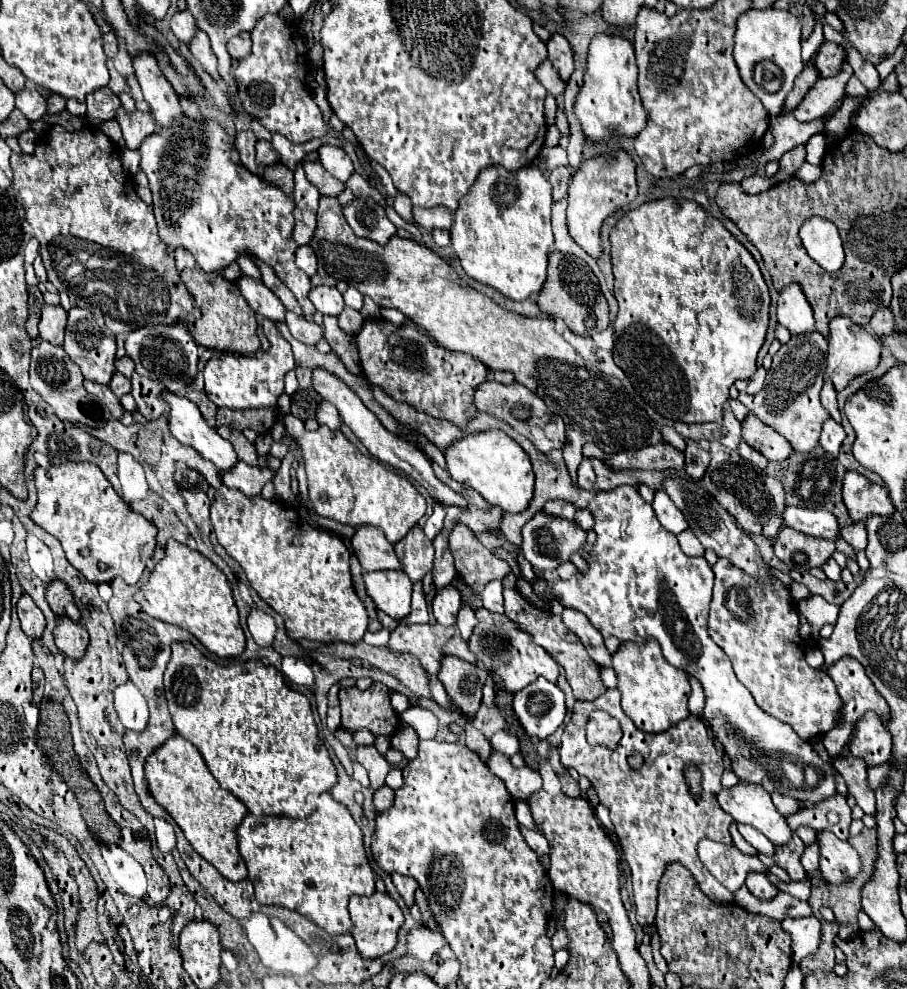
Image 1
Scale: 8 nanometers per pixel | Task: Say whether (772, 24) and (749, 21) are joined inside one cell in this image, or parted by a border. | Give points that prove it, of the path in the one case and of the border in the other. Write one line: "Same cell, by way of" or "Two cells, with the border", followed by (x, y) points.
Same cell, by way of (760, 21)

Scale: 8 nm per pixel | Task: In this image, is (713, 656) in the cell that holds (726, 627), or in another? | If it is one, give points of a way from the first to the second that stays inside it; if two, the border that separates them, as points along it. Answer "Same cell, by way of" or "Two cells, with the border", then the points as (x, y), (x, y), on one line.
Two cells, with the border (714, 574), (709, 616), (707, 617), (707, 631), (710, 638), (726, 653), (727, 659), (730, 659), (738, 680), (744, 684), (752, 695)

